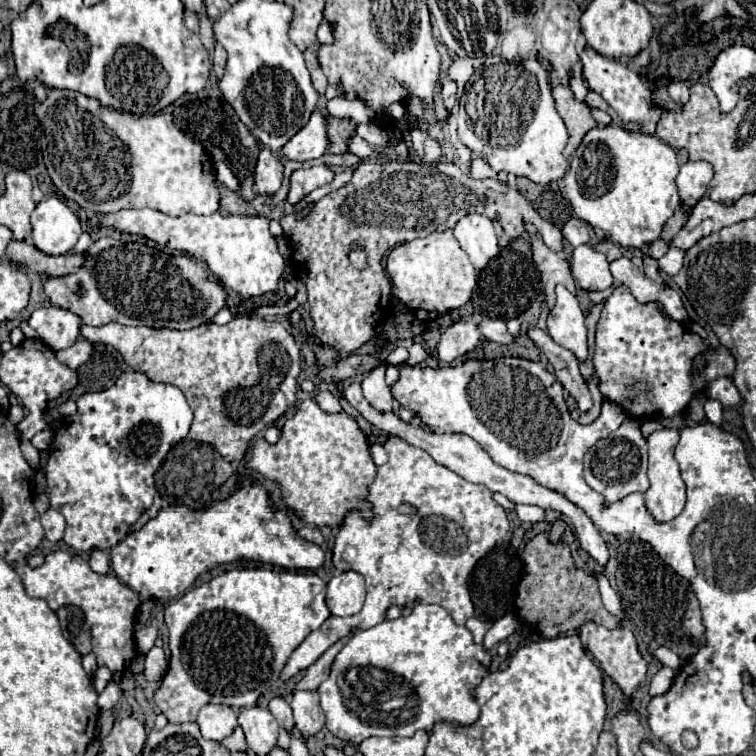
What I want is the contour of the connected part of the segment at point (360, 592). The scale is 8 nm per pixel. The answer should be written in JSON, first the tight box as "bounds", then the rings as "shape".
{"bounds":[326,571,365,617],"shape":[[[345,571],[329,581],[326,604],[337,617],[351,617],[361,611],[365,601],[363,577],[355,571]]]}

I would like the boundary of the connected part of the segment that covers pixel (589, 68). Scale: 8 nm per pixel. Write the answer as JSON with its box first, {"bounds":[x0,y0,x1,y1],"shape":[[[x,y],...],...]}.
{"bounds":[579,47,663,135],"shape":[[[585,47],[579,57],[583,63],[583,77],[589,85],[589,89],[599,93],[617,111],[617,115],[623,121],[637,121],[641,125],[643,133],[655,135],[655,125],[663,111],[659,107],[651,107],[651,89],[641,81],[641,77],[629,65],[625,65],[617,59],[607,59],[591,47]]]}

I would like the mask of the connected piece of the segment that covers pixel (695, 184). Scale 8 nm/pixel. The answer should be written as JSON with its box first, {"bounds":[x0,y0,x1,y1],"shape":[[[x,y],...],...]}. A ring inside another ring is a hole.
{"bounds":[677,161,713,205],"shape":[[[687,161],[685,165],[681,165],[681,171],[677,175],[681,201],[687,205],[695,205],[705,195],[711,177],[713,167],[707,161]]]}

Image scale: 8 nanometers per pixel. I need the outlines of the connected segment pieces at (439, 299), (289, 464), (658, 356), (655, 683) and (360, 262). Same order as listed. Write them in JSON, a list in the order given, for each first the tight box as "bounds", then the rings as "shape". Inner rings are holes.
[{"bounds":[385,231,477,323],"shape":[[[435,231],[425,239],[401,243],[385,257],[385,271],[391,281],[391,293],[401,299],[421,323],[435,321],[451,309],[471,301],[477,287],[477,271],[467,269],[467,255],[459,247],[453,231]]]},{"bounds":[245,399,377,527],"shape":[[[305,399],[297,407],[297,413],[285,421],[275,445],[263,437],[255,441],[245,467],[277,483],[283,503],[311,527],[341,527],[343,517],[353,511],[367,521],[373,517],[367,489],[375,479],[377,465],[371,459],[367,435],[345,411],[329,415],[313,399]]]},{"bounds":[593,285,735,419],"shape":[[[625,285],[615,287],[605,301],[595,337],[593,365],[599,377],[599,389],[635,419],[653,413],[661,413],[663,417],[677,415],[687,407],[695,389],[701,391],[705,387],[705,381],[733,375],[735,369],[735,361],[727,349],[709,349],[705,353],[707,367],[697,379],[691,379],[691,359],[703,353],[703,341],[695,333],[683,333],[679,339],[679,323],[667,321],[655,303],[637,303]]]},{"bounds":[649,667,677,697],"shape":[[[661,667],[661,671],[657,671],[651,679],[651,689],[649,689],[651,697],[667,693],[667,689],[671,689],[671,681],[675,681],[675,673],[677,671],[673,671],[669,667]]]},{"bounds":[349,243,365,269],"shape":[[[353,243],[353,249],[349,251],[349,261],[351,265],[355,265],[357,269],[365,269],[365,249],[361,245]]]}]

